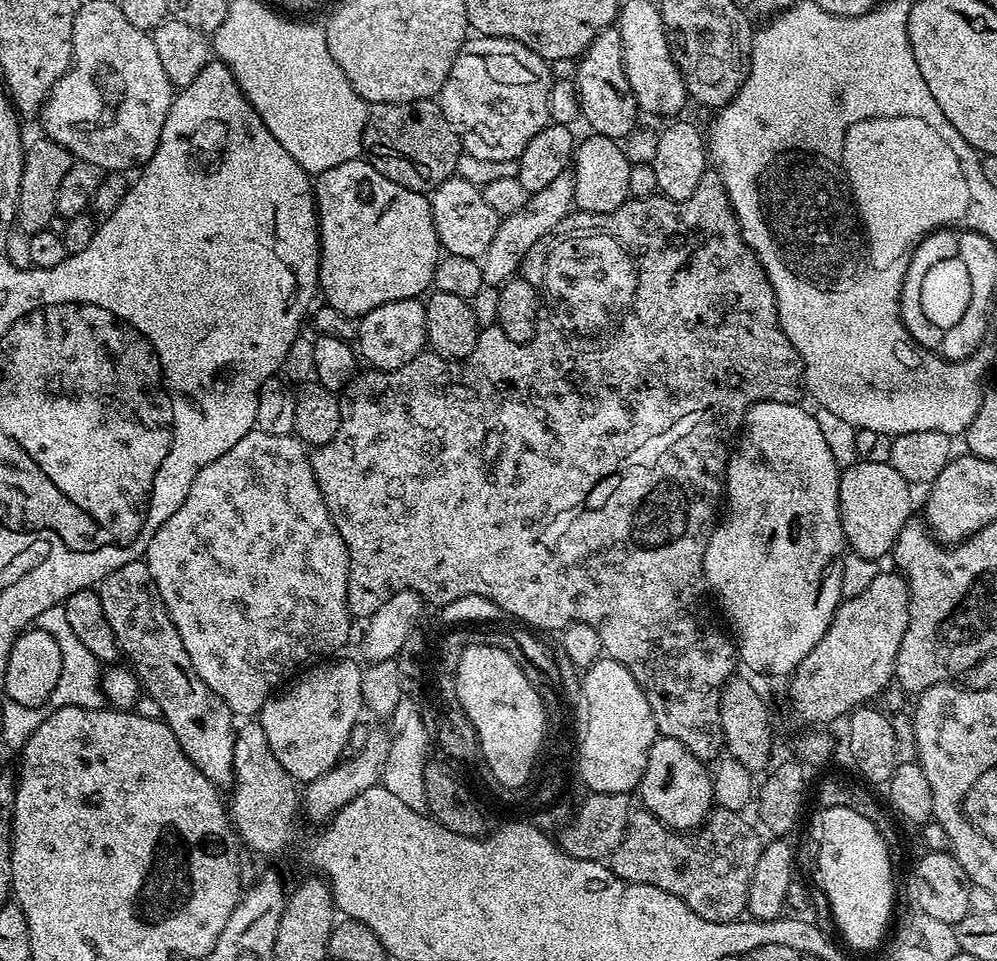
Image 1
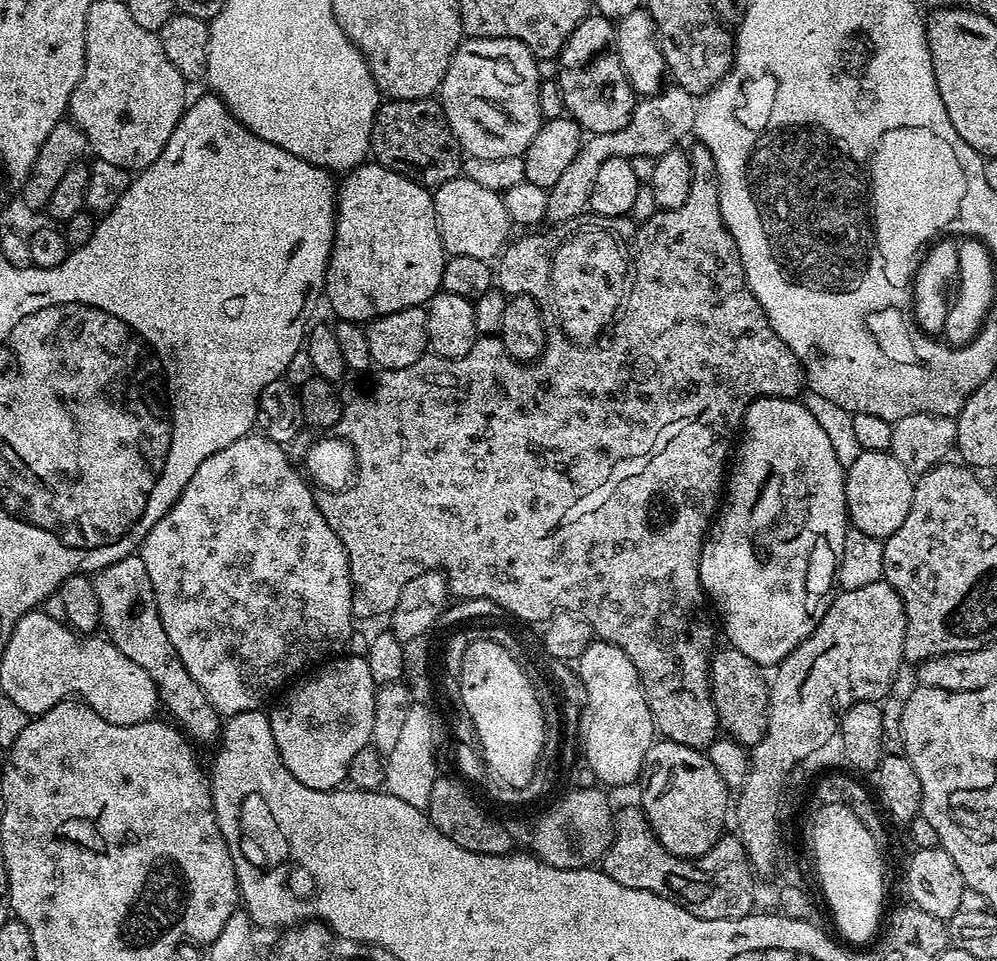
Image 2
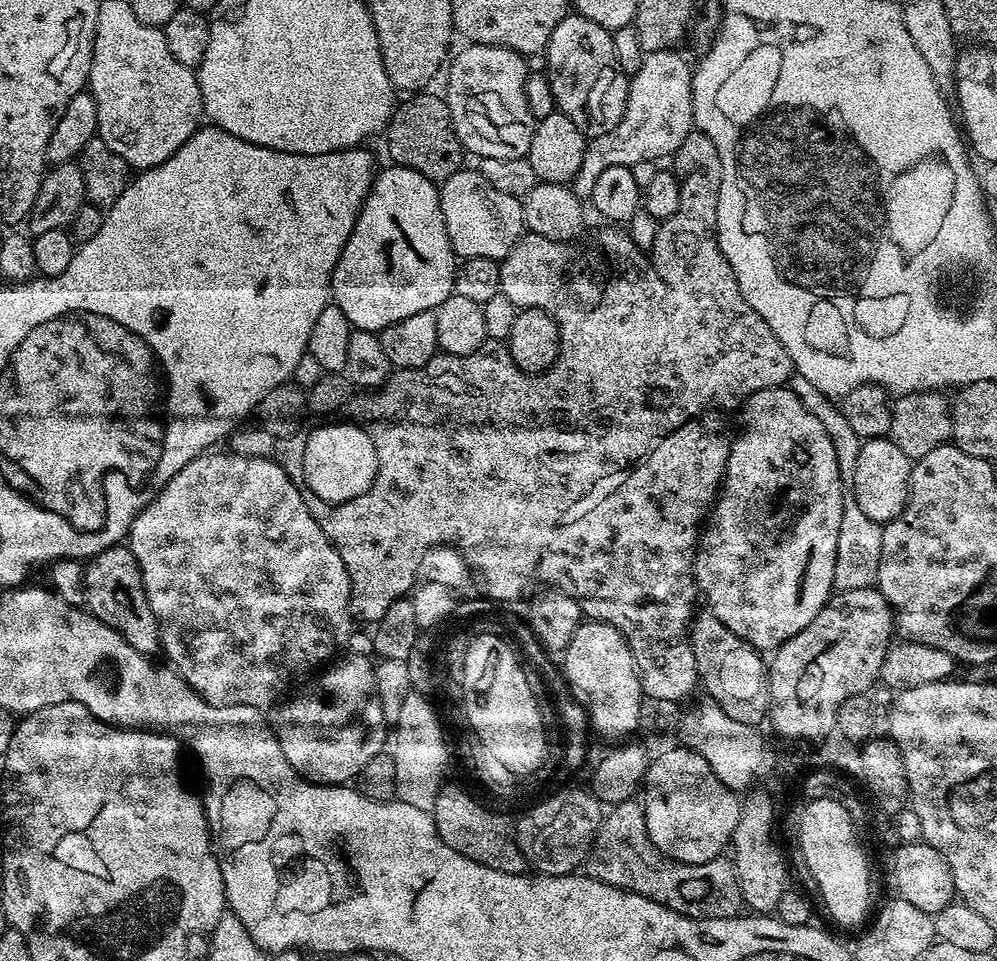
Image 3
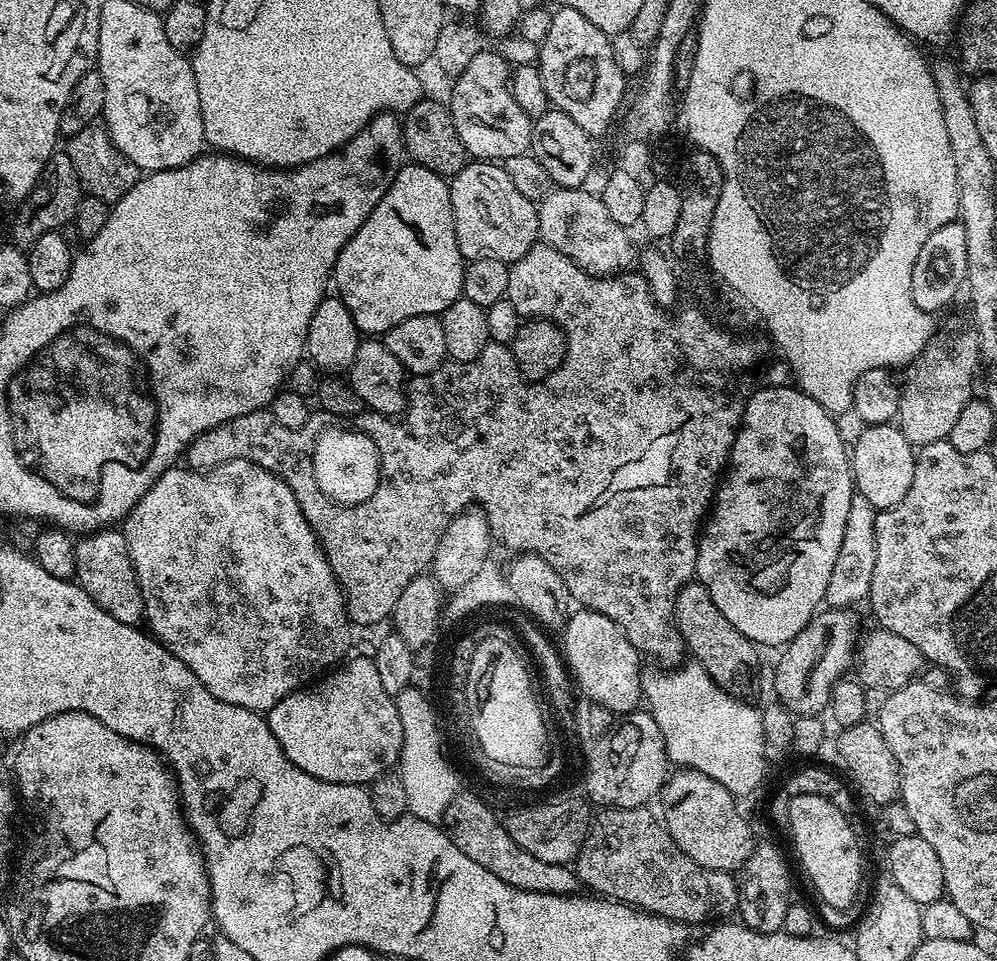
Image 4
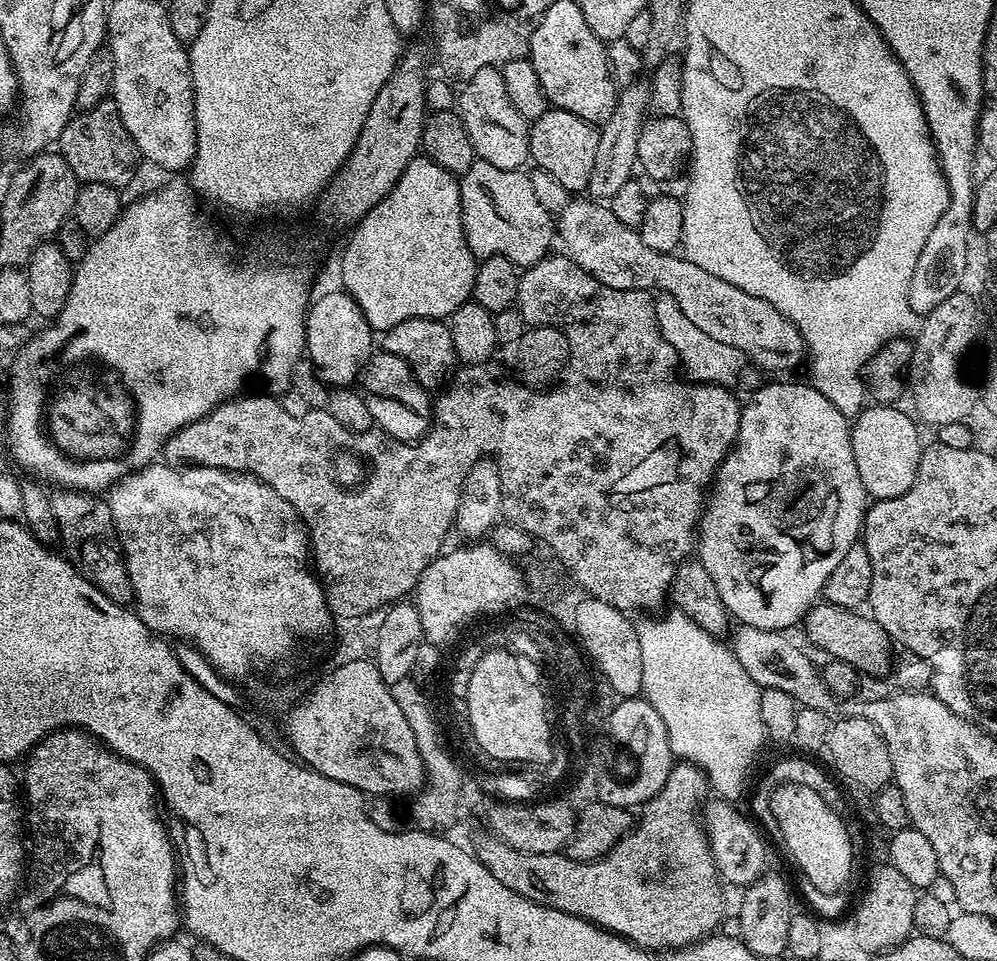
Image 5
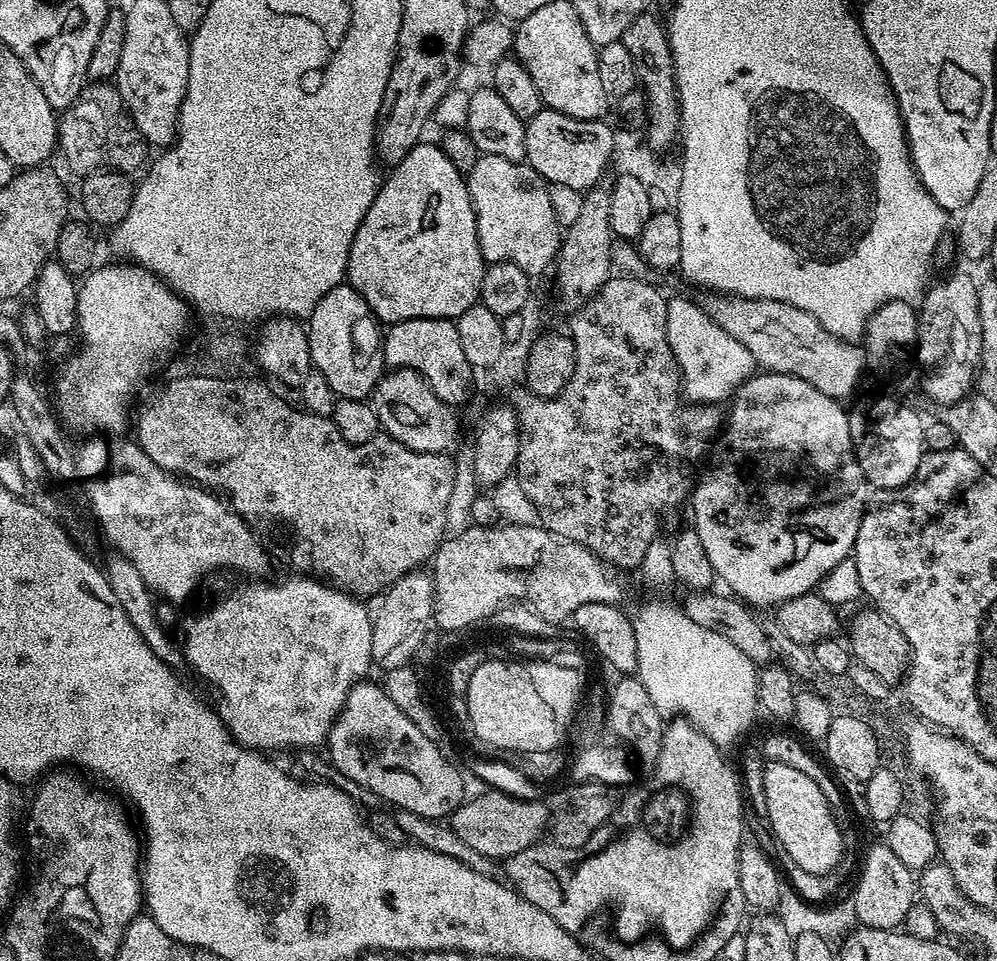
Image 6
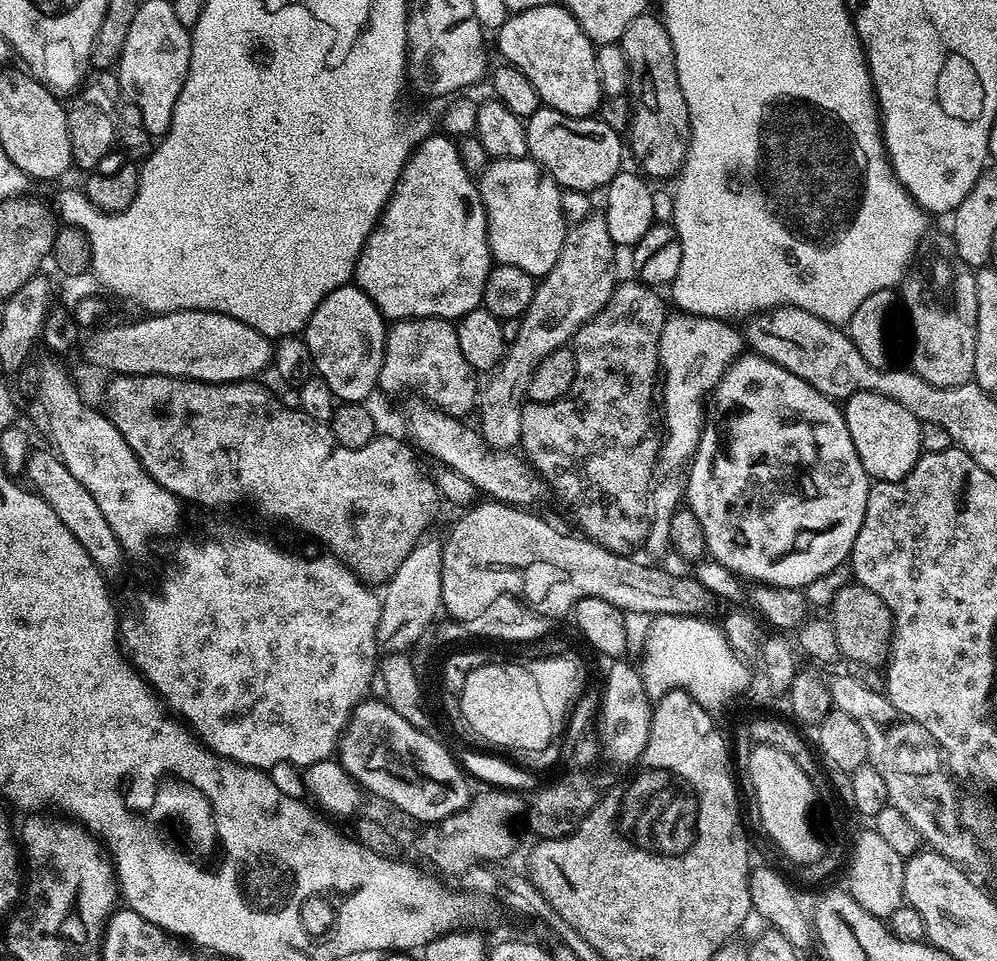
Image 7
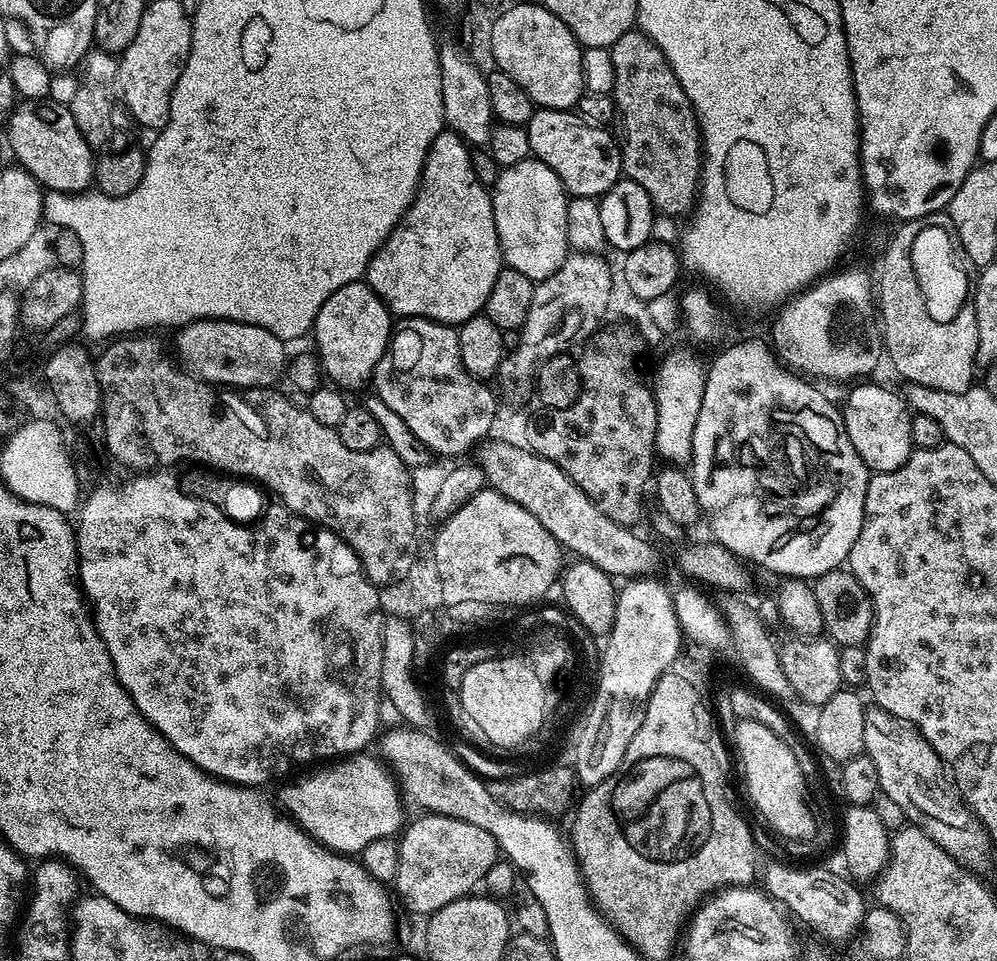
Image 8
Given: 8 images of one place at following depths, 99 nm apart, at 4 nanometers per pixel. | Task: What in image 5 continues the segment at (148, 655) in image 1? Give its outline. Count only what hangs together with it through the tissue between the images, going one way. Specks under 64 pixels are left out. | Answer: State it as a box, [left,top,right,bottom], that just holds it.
[49,490,132,605]

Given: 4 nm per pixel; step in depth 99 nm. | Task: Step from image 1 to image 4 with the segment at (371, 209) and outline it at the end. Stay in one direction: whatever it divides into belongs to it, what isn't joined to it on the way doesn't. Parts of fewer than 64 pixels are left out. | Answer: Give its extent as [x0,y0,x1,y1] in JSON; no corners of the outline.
[334,162,465,338]

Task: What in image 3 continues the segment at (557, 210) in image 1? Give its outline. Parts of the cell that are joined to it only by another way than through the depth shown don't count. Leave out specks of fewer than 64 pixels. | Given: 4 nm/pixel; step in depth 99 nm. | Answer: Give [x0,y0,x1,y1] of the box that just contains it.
[571,49,693,198]

